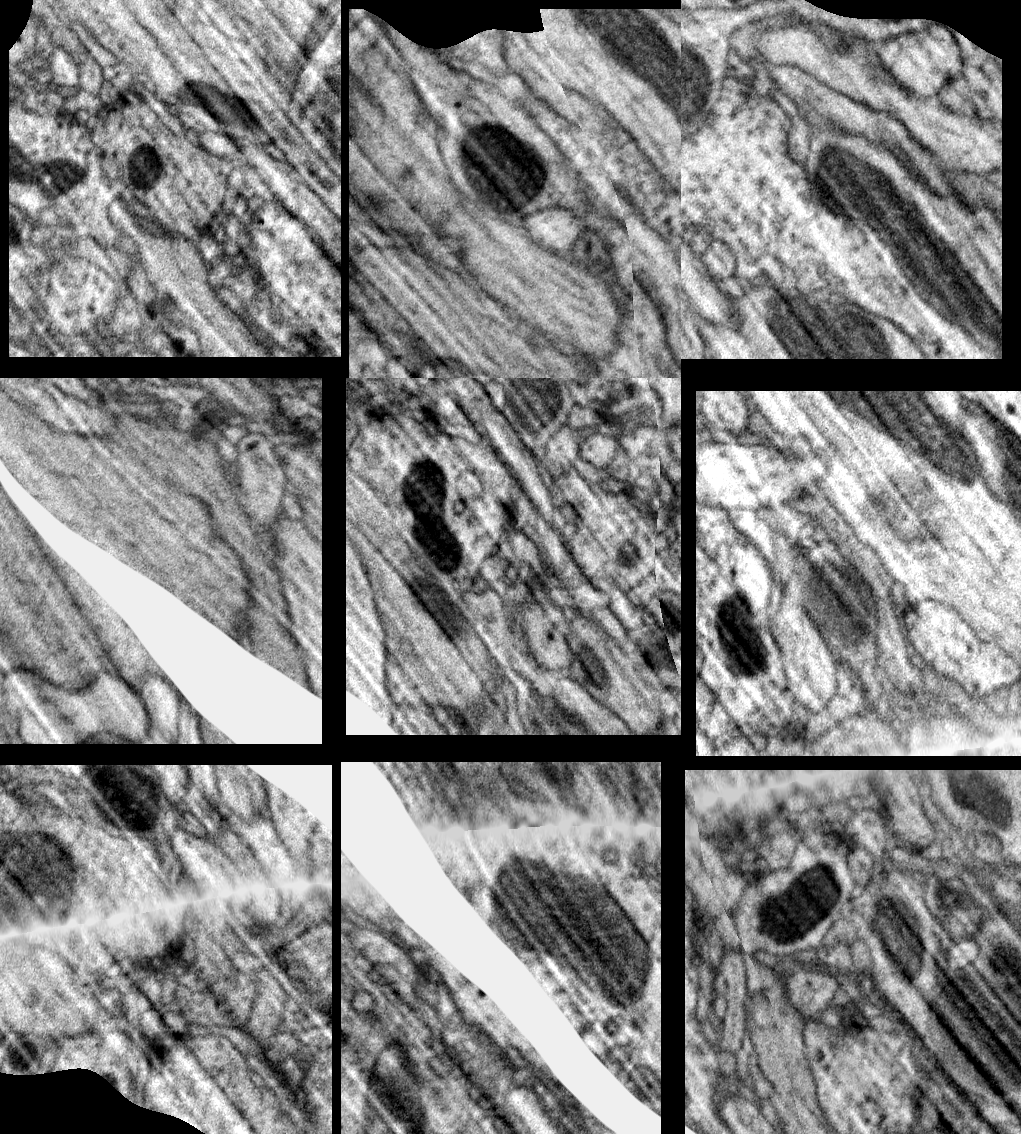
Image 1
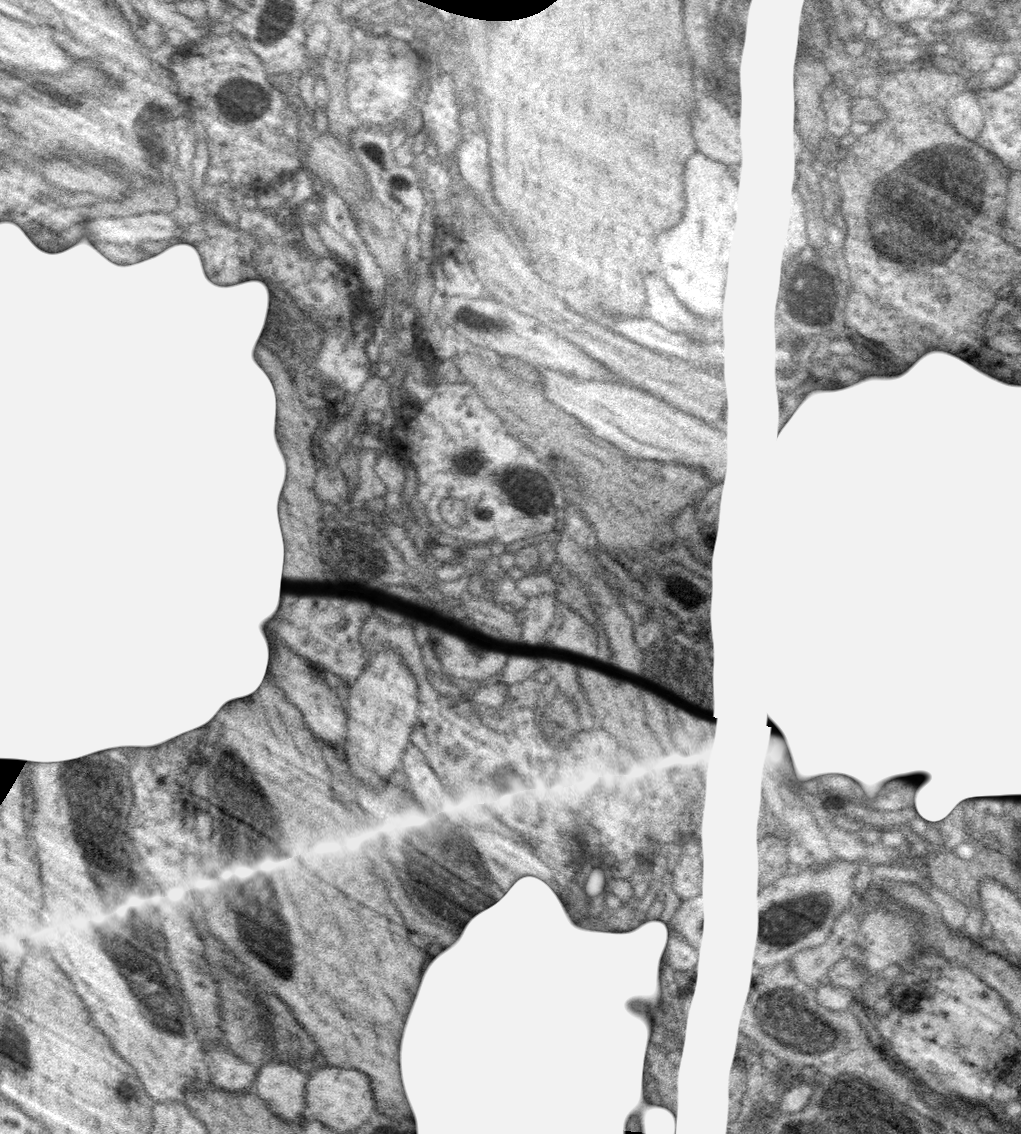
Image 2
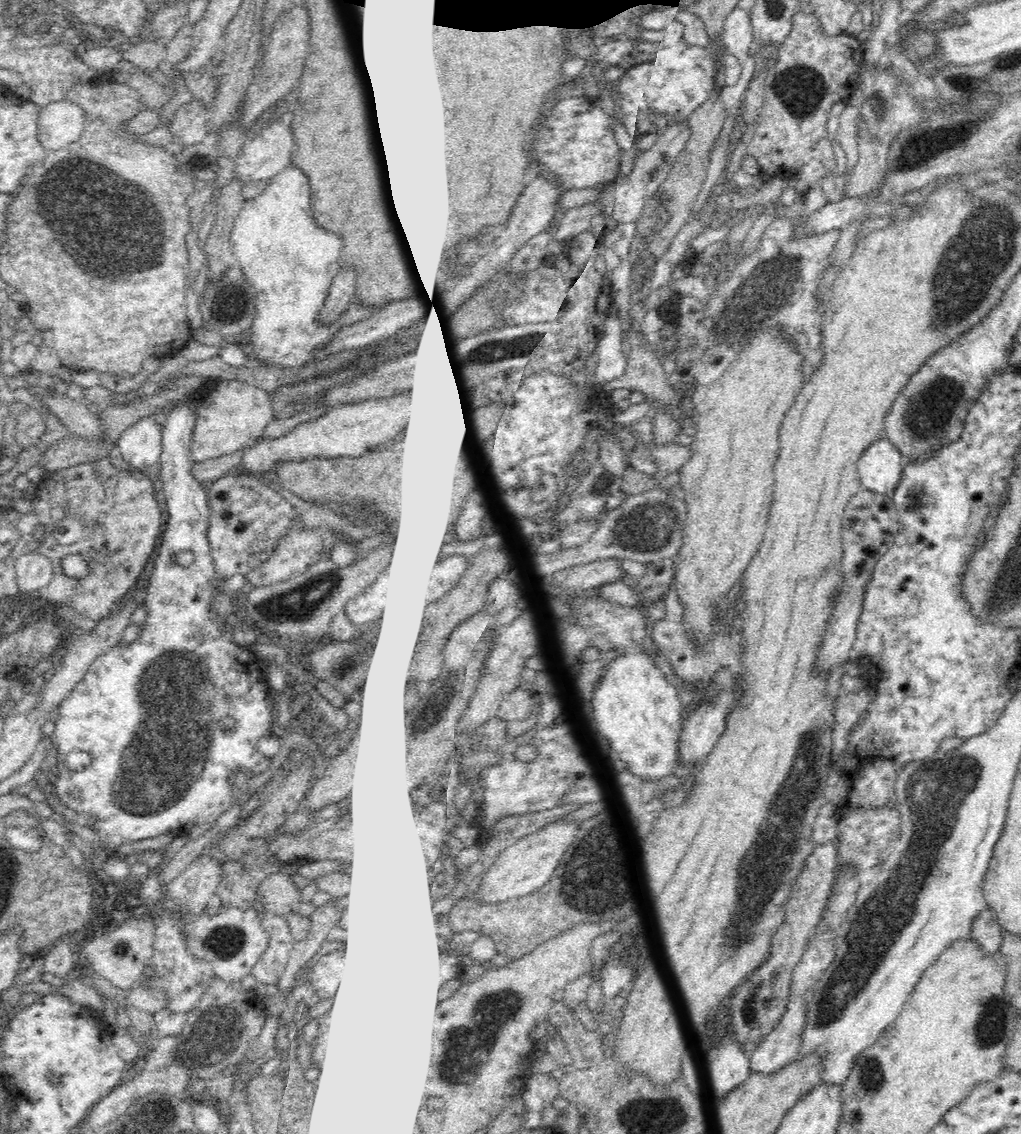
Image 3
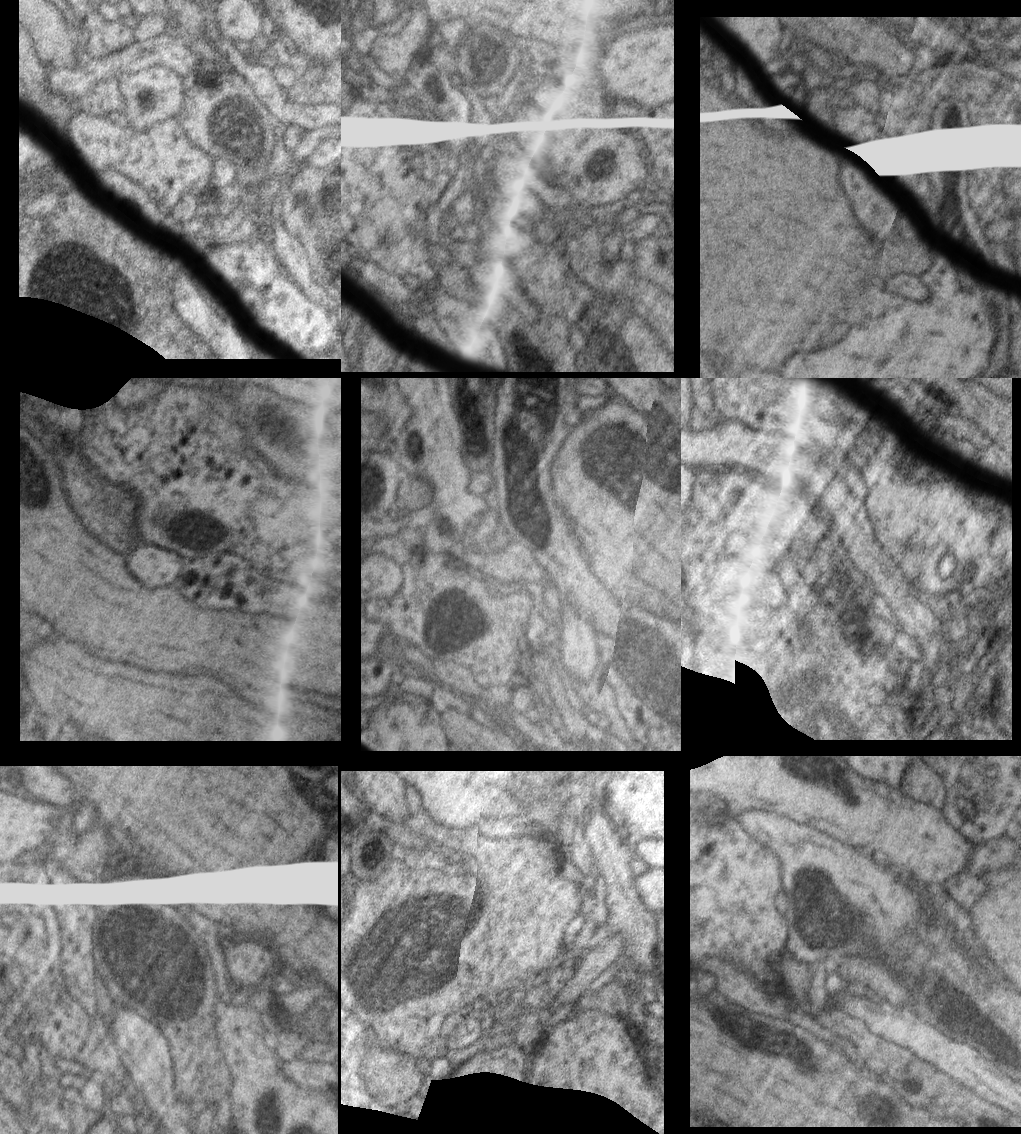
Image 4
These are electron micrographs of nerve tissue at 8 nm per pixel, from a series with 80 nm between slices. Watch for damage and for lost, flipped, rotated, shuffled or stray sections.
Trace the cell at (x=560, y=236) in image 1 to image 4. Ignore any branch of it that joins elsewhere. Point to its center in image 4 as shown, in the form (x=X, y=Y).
(x=154, y=565)

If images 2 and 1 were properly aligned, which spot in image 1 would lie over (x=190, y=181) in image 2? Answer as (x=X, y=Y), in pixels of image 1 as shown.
(x=237, y=147)

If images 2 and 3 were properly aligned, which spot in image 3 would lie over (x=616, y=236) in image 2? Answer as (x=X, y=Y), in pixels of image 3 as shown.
(x=382, y=242)

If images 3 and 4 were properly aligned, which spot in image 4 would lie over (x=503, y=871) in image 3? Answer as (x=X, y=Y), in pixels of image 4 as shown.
(x=140, y=1067)

